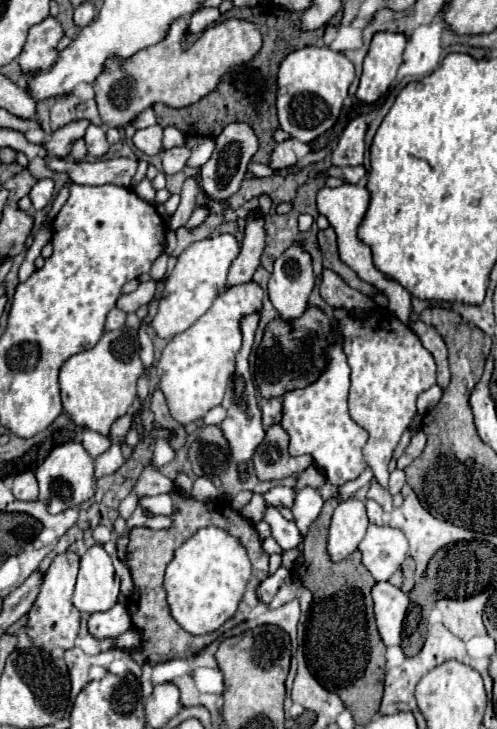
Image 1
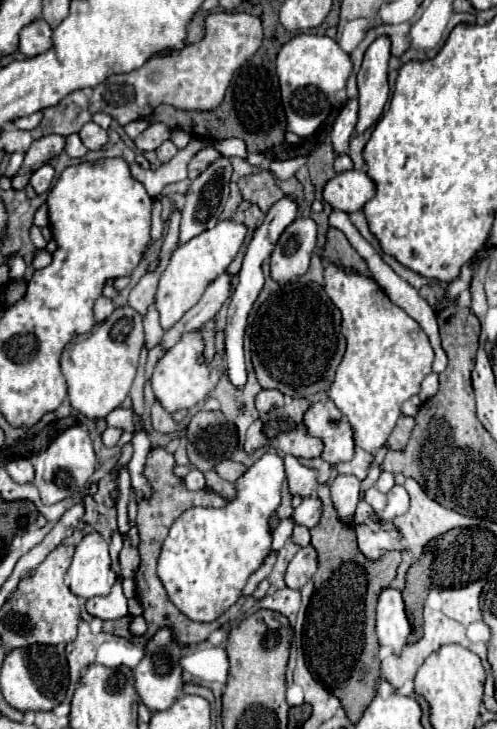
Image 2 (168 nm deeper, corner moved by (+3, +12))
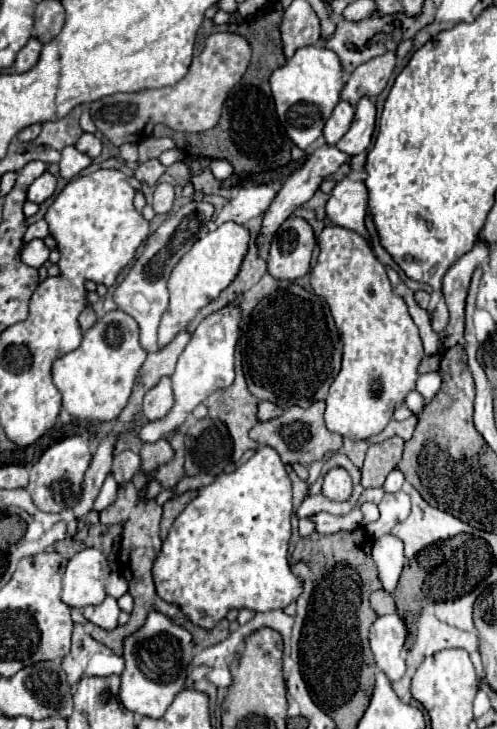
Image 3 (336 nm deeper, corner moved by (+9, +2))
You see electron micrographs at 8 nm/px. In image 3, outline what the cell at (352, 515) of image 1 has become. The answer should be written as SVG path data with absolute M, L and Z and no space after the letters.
M333 468L323 482L323 496L333 502L343 502L351 496L351 476L343 468Z

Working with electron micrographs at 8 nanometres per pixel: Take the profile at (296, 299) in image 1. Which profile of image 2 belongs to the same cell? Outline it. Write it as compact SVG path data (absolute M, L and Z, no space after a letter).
M295 218L281 234L271 254L271 276L279 284L301 276L309 268L309 258L317 244L317 226L311 218Z

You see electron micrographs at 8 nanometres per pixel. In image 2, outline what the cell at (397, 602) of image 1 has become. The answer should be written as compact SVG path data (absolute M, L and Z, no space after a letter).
M385 588L379 596L377 604L377 638L381 646L393 648L393 654L401 654L407 636L411 632L411 624L405 614L403 598L399 590Z

